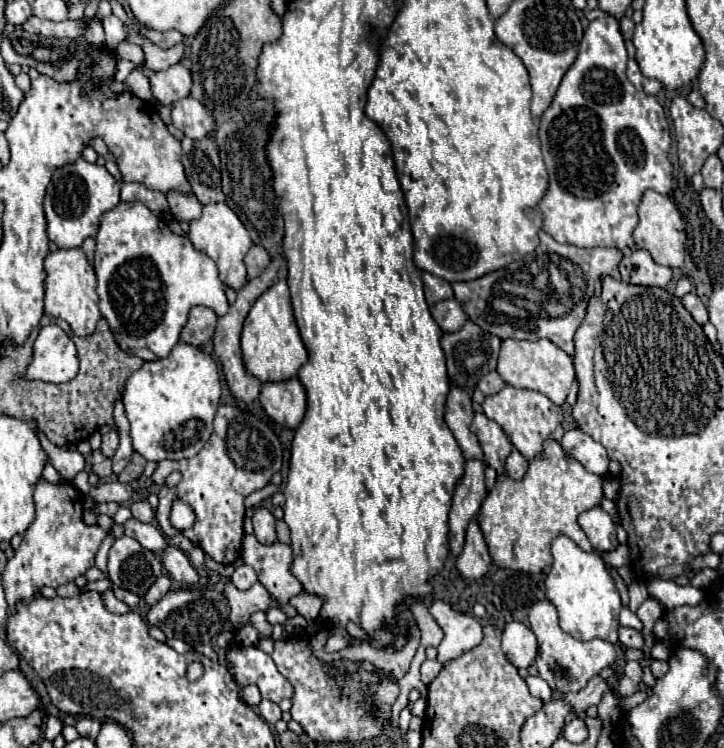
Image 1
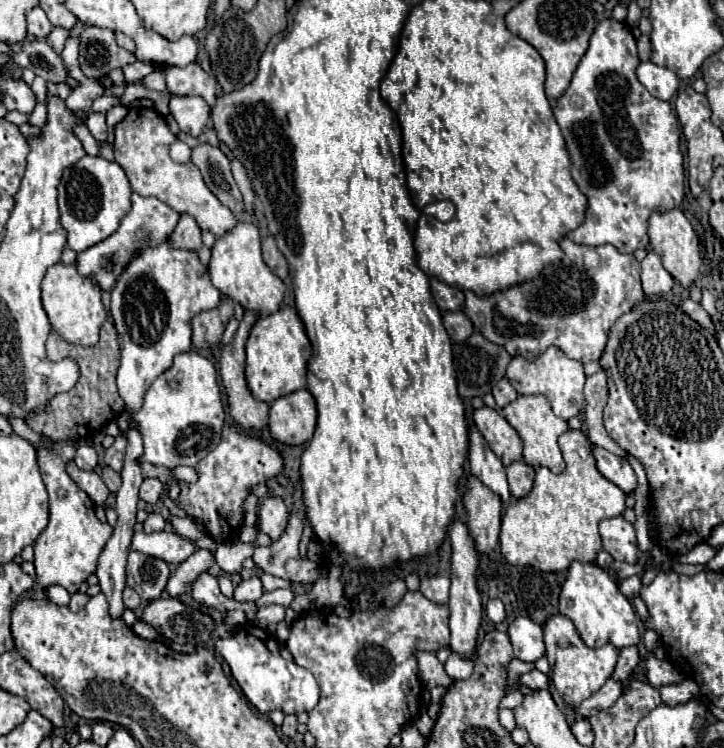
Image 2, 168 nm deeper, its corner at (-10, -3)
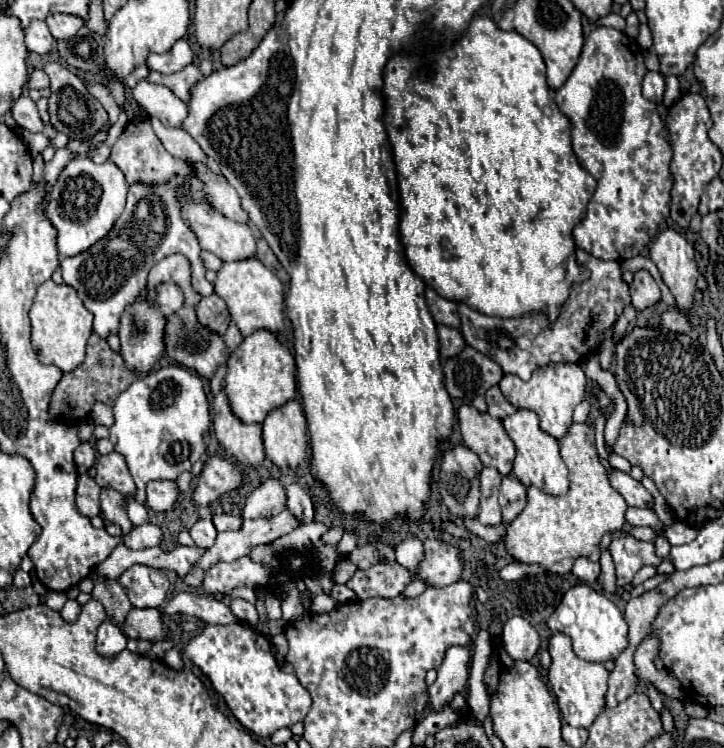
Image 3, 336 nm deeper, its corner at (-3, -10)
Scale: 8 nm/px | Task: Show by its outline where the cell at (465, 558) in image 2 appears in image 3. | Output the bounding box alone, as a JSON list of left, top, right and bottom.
[429,646,469,712]

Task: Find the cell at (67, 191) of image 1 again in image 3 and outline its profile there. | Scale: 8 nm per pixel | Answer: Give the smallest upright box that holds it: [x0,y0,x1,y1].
[47,156,129,256]

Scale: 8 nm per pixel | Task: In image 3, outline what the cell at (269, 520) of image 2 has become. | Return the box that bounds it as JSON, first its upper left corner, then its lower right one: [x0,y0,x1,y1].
[243,478,287,518]

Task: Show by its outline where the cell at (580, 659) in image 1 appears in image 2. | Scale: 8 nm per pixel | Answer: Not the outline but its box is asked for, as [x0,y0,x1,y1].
[544,615,618,707]

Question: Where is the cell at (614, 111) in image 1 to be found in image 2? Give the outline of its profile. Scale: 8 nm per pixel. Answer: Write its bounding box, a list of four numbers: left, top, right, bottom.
[554,19,684,253]

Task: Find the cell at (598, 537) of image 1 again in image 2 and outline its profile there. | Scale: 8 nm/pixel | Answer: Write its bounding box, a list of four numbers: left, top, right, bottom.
[598,517,638,563]

